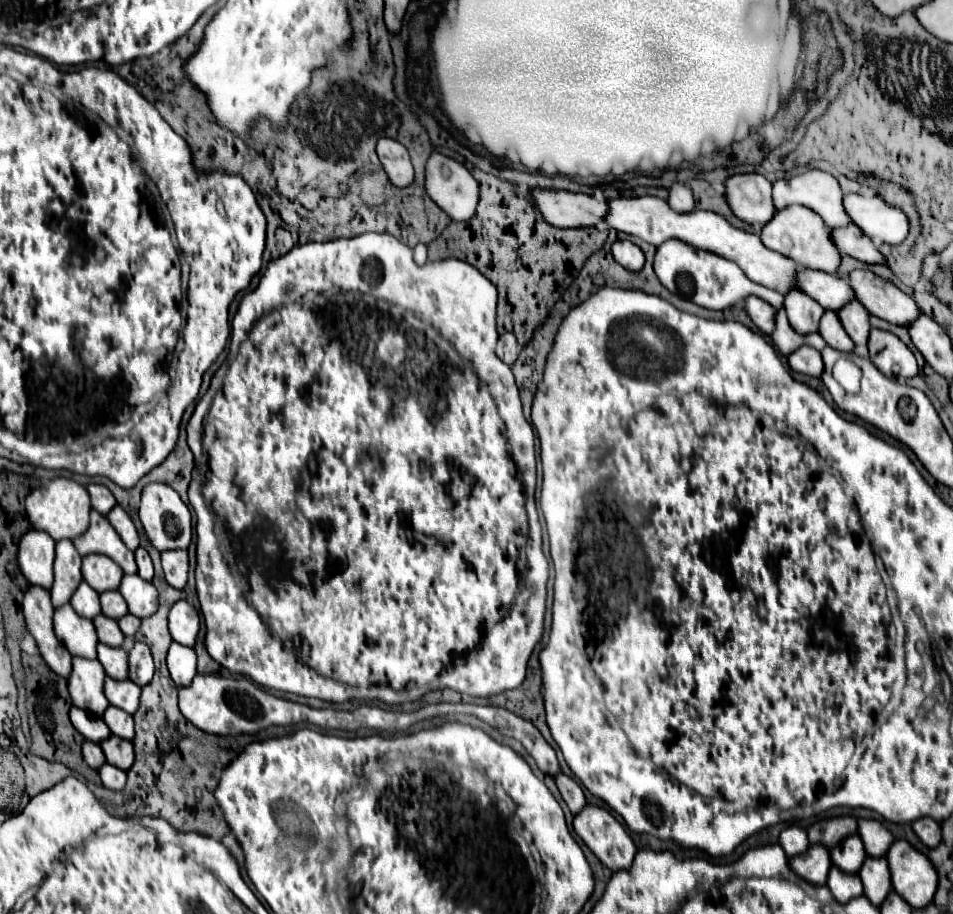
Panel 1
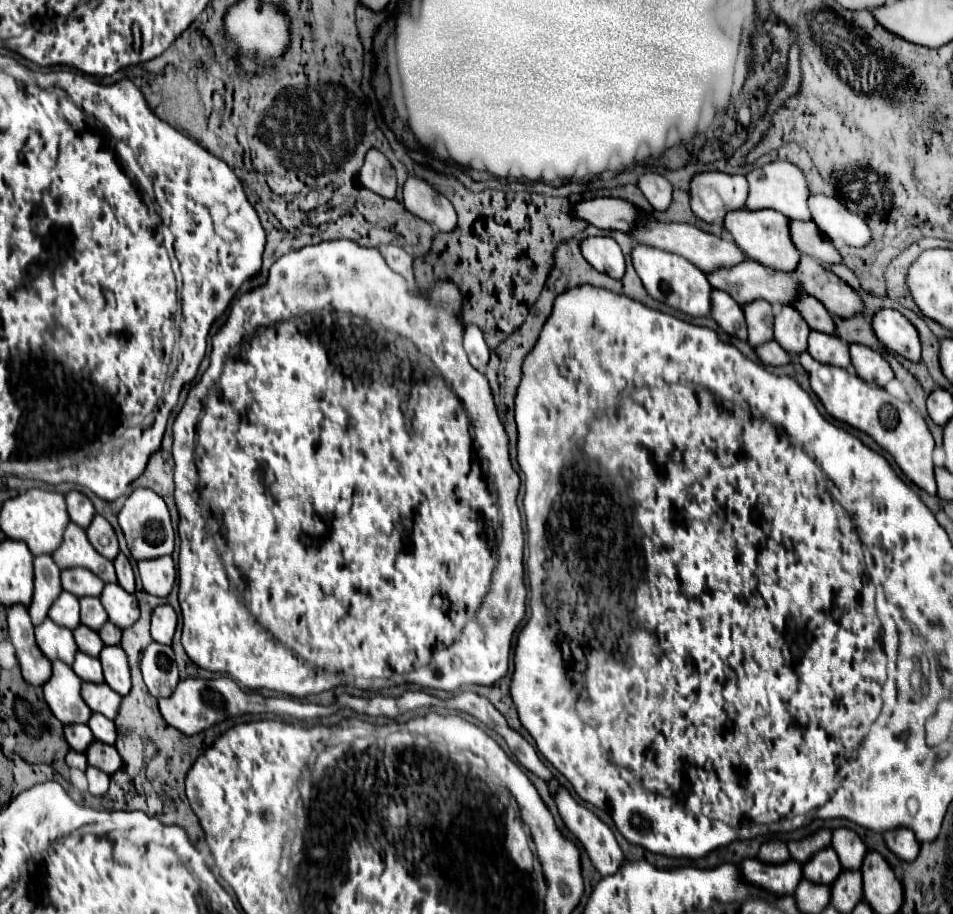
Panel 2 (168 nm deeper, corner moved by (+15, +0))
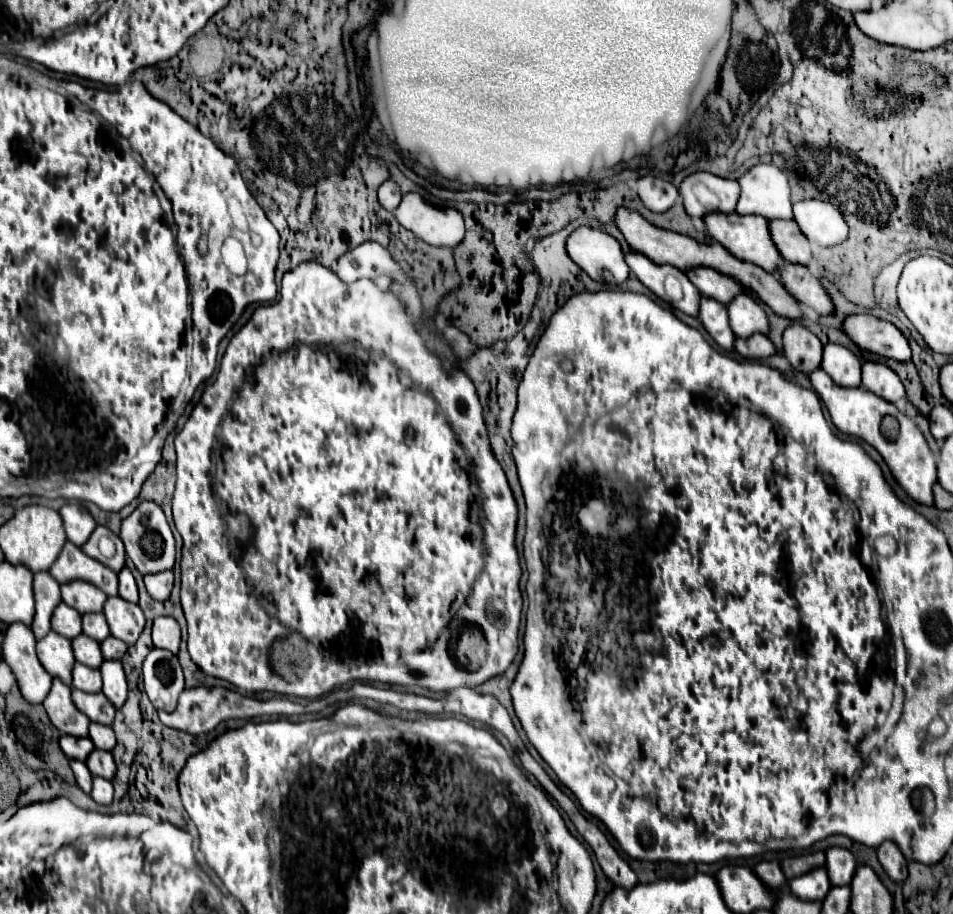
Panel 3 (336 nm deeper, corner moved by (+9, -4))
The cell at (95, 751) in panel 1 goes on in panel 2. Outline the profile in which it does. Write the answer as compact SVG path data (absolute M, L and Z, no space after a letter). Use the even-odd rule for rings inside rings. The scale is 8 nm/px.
M70 750L68 754L66 754L66 764L70 766L70 768L78 768L78 770L86 770L86 756L82 754L82 752L74 752L74 750Z

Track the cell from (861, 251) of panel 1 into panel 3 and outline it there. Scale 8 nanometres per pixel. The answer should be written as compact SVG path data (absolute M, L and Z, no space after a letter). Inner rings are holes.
M772 220L770 232L774 232L774 242L782 252L782 258L788 262L808 266L812 262L812 248L808 238L802 234L794 220Z

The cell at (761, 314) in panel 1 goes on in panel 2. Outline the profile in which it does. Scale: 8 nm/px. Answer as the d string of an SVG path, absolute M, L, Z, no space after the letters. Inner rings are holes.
M712 290L712 318L728 336L746 340L746 322L742 306L722 290Z

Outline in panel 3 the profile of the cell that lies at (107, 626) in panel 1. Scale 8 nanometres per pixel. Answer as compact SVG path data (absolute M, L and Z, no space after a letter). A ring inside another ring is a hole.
M80 634L72 640L72 648L74 648L74 656L78 662L90 666L90 668L100 668L104 656L102 656L102 650L100 650L100 644L86 636L86 634Z

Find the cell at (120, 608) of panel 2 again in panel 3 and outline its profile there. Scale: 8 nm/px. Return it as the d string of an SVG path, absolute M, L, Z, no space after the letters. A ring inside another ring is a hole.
M120 596L108 598L104 604L104 616L108 620L112 636L124 640L126 644L134 644L144 628L144 612L138 604L126 602Z

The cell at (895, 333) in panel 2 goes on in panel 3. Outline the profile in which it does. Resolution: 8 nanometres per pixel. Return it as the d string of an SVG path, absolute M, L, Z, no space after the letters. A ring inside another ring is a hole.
M854 314L846 318L844 332L862 350L870 350L900 362L912 360L912 350L906 336L888 320L880 320L870 314Z

